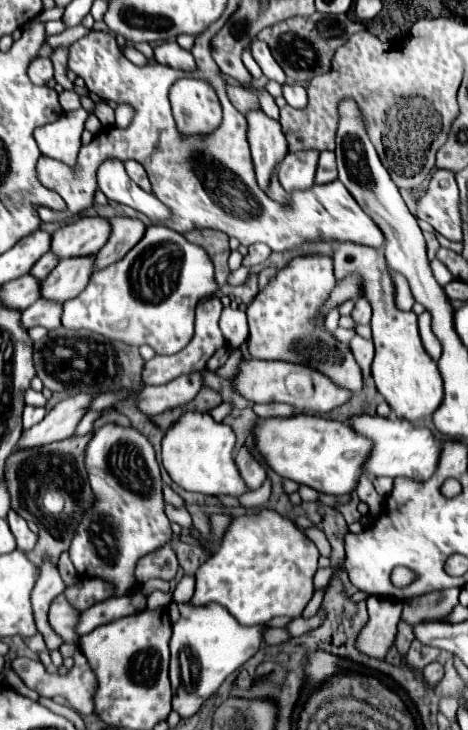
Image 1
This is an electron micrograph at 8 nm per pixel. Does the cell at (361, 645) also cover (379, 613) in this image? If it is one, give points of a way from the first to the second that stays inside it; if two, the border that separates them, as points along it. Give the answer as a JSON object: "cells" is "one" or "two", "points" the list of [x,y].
{"cells":"one","points":[[372,628]]}

